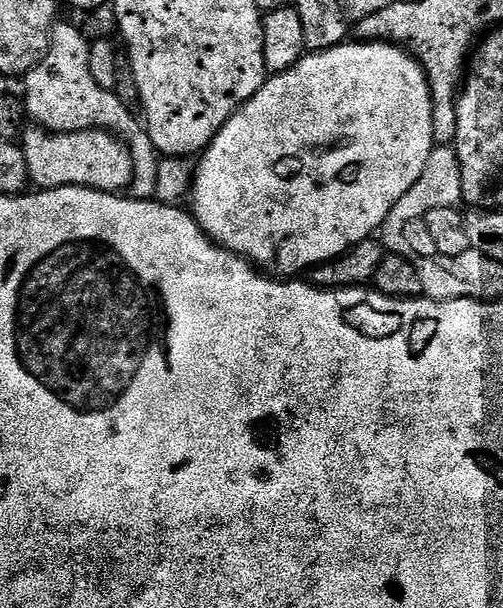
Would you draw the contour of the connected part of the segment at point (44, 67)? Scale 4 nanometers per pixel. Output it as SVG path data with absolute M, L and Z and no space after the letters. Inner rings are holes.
M56 23L51 28L51 42L47 48L47 53L25 74L27 86L24 87L23 93L21 92L21 100L25 106L26 116L30 120L32 117L35 120L32 122L38 128L47 129L51 133L72 133L82 129L106 129L107 132L115 134L126 145L133 159L135 174L131 177L130 196L135 199L154 198L161 154L156 149L155 144L151 142L151 136L147 134L144 122L138 116L135 118L131 114L132 110L123 105L121 98L116 93L103 89L97 83L97 79L93 79L93 71L89 71L90 50L91 41L88 38L83 38L83 33L77 26Z

